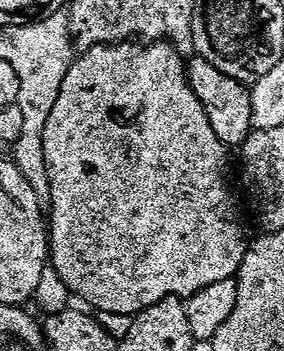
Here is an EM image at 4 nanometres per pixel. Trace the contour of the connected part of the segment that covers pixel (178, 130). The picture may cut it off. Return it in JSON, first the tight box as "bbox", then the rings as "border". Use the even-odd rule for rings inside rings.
{"bbox":[42,40,250,316],"border":[[[125,40],[91,46],[89,50],[77,53],[66,76],[62,76],[58,100],[54,100],[54,108],[50,108],[50,116],[46,116],[46,128],[42,128],[42,152],[50,184],[47,205],[52,206],[52,214],[50,210],[50,217],[46,222],[49,229],[48,253],[51,269],[56,269],[61,284],[70,293],[77,294],[85,302],[85,307],[93,306],[88,308],[93,311],[101,310],[104,314],[135,316],[166,296],[186,300],[208,284],[233,277],[239,271],[250,245],[249,235],[244,235],[244,222],[240,219],[236,198],[228,187],[229,151],[224,142],[214,136],[214,128],[210,128],[204,105],[189,86],[185,59],[180,59],[168,46],[171,45],[164,40],[152,40],[147,44],[140,40]]]}

